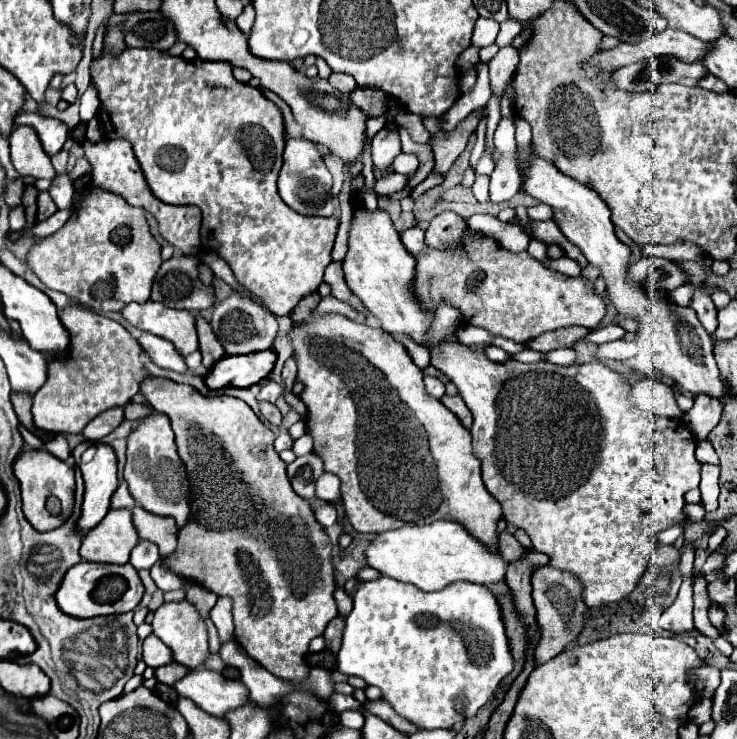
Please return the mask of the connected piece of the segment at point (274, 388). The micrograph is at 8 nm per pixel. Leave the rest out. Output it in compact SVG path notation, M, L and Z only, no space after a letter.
M265 379L265 381L261 383L261 391L259 391L257 399L259 399L259 401L275 403L275 401L281 397L281 393L283 393L283 387L281 387L277 381L273 381L273 379Z

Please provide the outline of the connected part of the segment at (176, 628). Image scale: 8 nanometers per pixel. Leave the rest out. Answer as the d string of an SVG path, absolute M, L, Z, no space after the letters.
M179 601L179 603L163 603L157 611L155 611L155 619L153 619L153 631L155 635L173 651L173 657L177 663L195 669L199 665L203 665L209 649L207 649L207 629L203 619L199 617L197 609L189 603L189 601Z

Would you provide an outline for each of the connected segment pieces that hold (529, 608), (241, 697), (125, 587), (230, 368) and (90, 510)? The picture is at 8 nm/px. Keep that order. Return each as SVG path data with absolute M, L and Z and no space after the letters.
M525 551L523 557L515 563L509 563L507 565L507 585L511 587L513 591L513 597L515 597L515 607L519 609L519 613L523 615L525 623L531 627L531 633L533 633L533 639L531 639L531 645L535 645L535 607L533 607L533 599L531 599L531 577L533 577L533 571L537 567L545 567L549 563L549 557L539 553L539 551Z
M209 669L191 671L175 683L175 691L183 697L189 697L205 713L215 717L223 717L223 713L249 703L249 693L243 681L225 679L221 673Z
M81 561L71 567L57 591L57 605L63 613L71 617L97 617L97 615L115 615L133 611L145 593L145 587L137 575L137 569L131 563L125 565L107 565L107 563L87 563Z
M269 349L263 353L251 353L251 357L223 357L215 363L215 367L207 373L207 387L251 387L265 379L275 365L277 355Z
M83 441L73 449L73 457L85 479L85 499L81 507L79 531L85 533L93 529L109 511L111 493L117 489L117 457L111 445L95 443L97 453L89 463L81 463L81 453L91 445Z

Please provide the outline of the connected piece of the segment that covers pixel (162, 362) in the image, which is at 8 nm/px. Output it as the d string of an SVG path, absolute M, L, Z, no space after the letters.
M141 333L137 341L159 367L173 369L177 373L187 373L185 357L179 357L179 353L175 353L175 345L171 345L167 339L161 339L151 333Z

